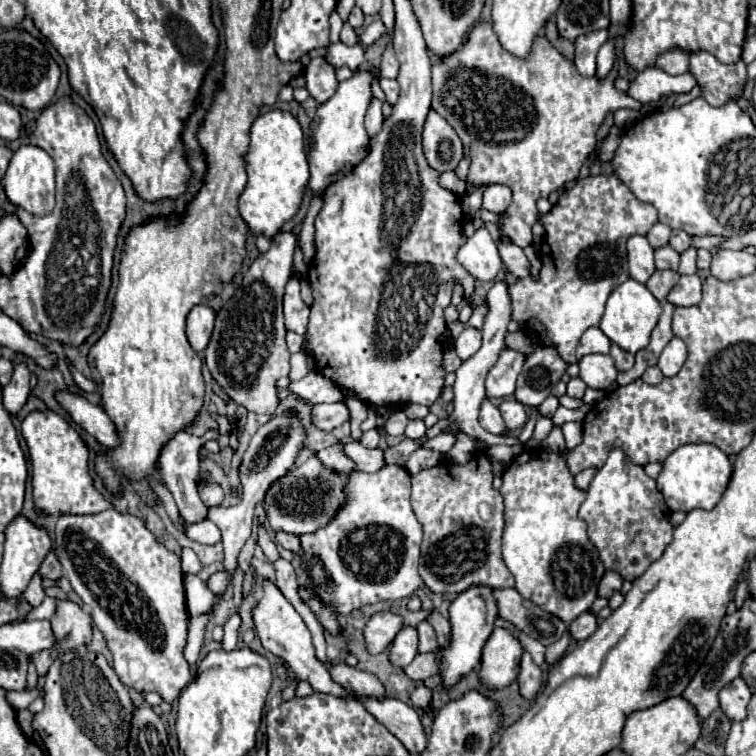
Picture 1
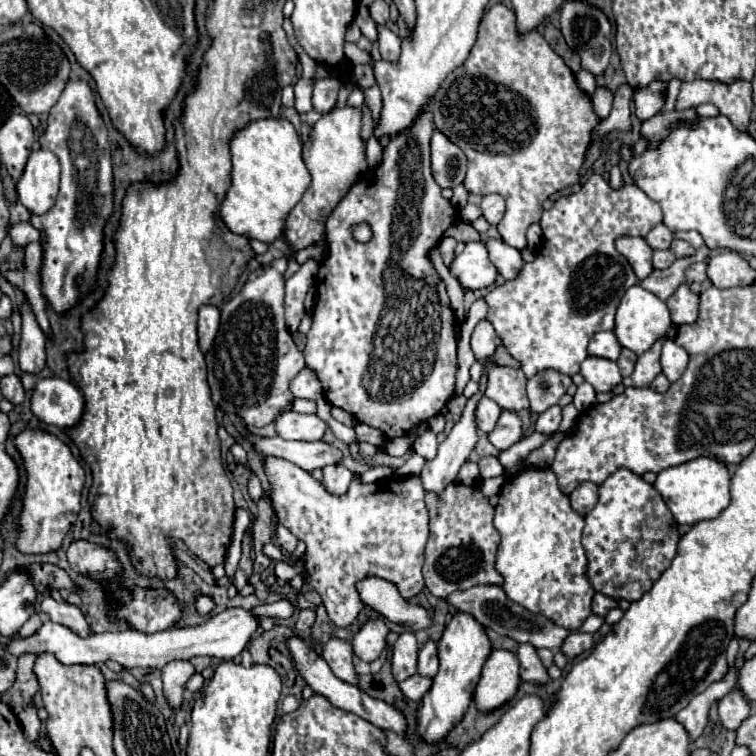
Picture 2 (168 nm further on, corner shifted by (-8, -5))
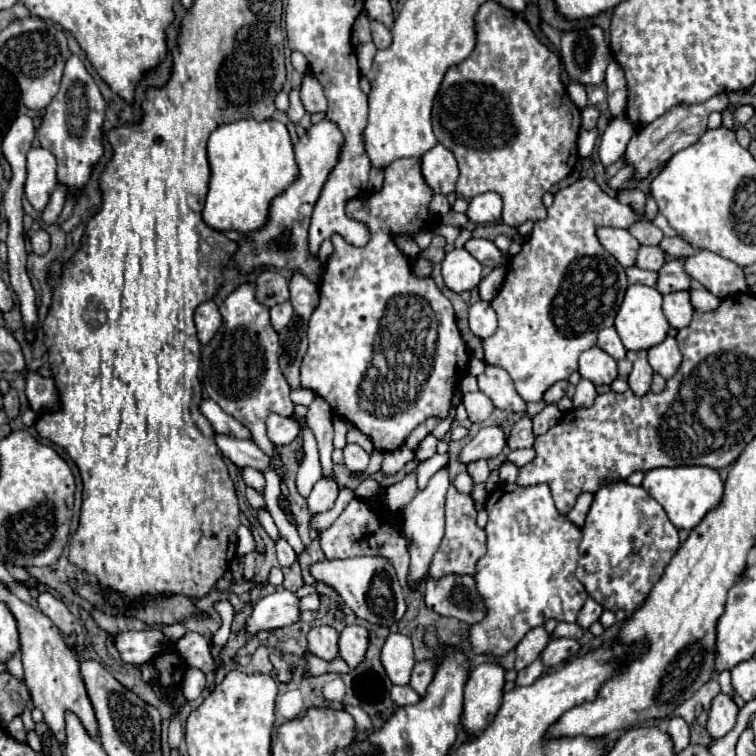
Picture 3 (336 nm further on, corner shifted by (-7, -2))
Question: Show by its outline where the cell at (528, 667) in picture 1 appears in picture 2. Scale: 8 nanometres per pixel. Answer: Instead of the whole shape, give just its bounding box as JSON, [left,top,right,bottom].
[518,645,550,685]

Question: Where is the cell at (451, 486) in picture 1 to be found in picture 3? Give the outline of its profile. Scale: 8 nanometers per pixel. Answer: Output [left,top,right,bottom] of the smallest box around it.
[429,486,485,578]

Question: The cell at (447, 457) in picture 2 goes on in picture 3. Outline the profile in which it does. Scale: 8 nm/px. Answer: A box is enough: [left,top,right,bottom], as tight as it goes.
[403,466,449,590]

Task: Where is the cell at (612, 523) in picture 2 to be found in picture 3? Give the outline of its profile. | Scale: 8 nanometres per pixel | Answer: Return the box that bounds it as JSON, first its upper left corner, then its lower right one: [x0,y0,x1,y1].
[575,482,679,614]

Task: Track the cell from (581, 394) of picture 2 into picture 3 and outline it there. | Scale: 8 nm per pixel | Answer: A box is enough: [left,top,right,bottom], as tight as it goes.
[572,378,597,408]

